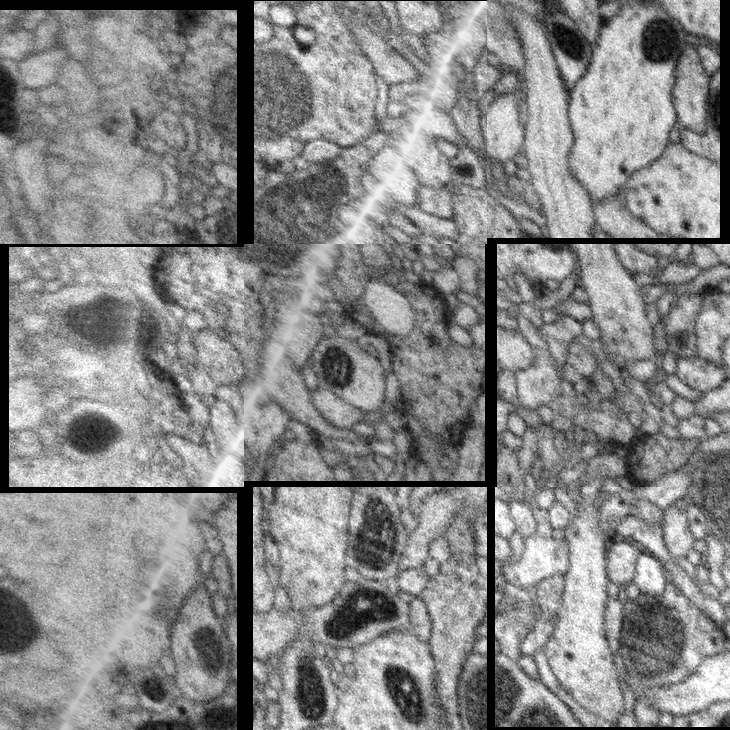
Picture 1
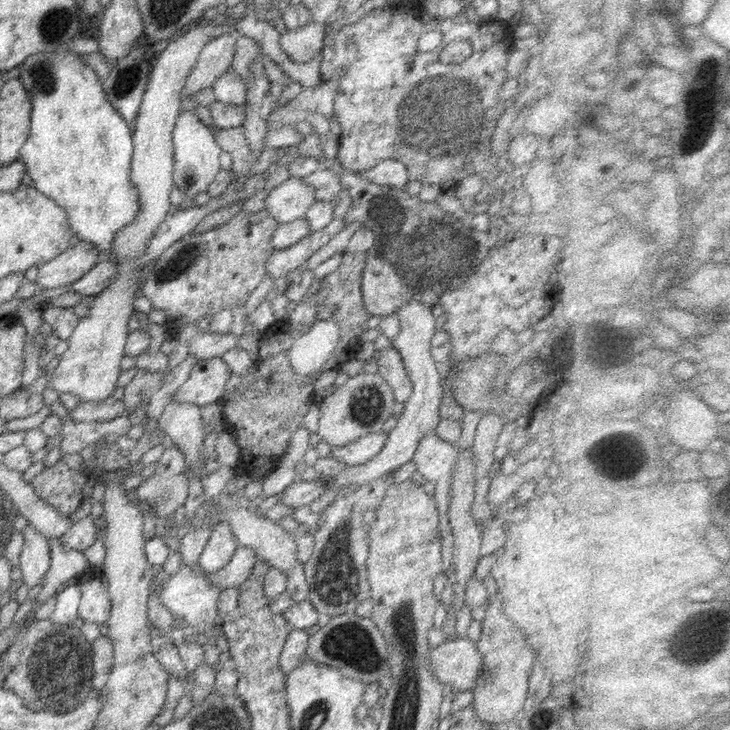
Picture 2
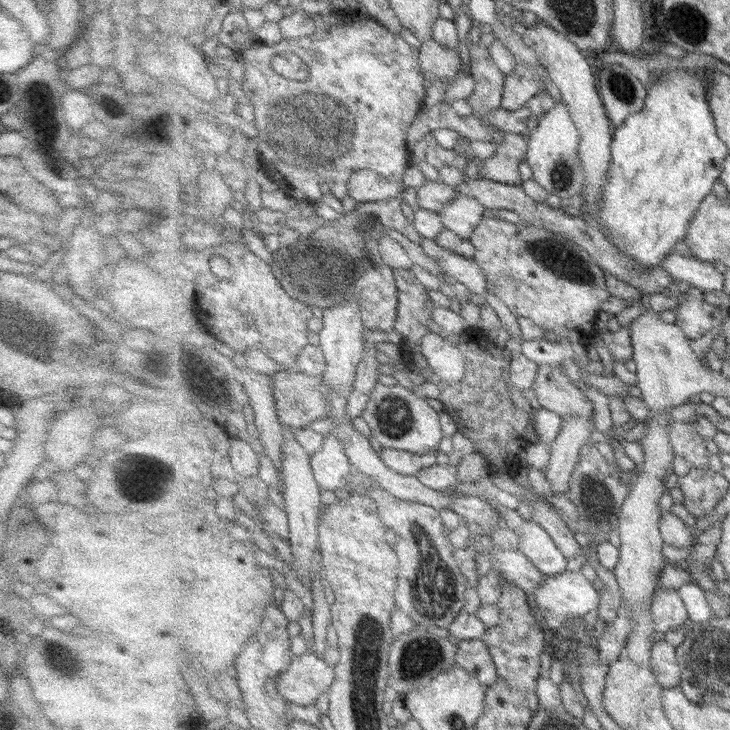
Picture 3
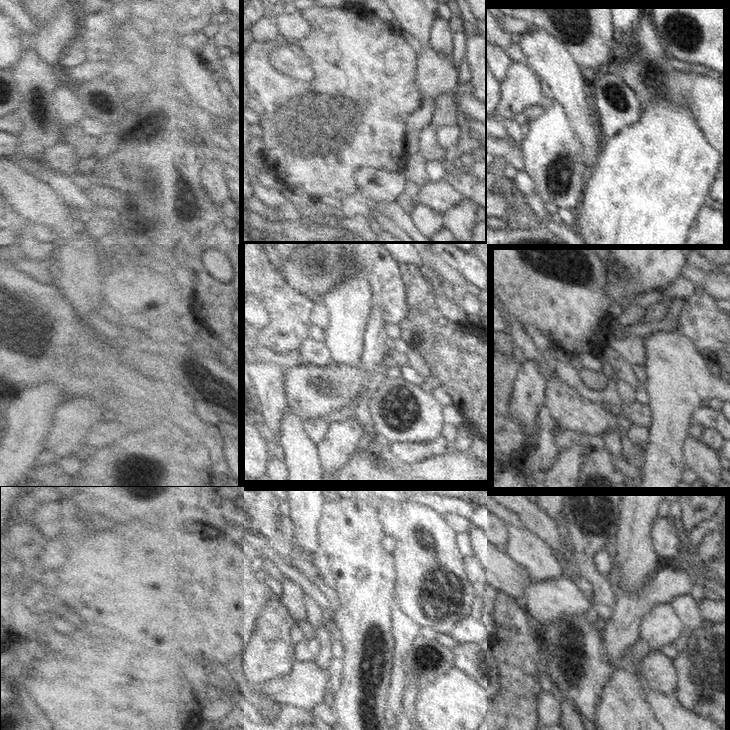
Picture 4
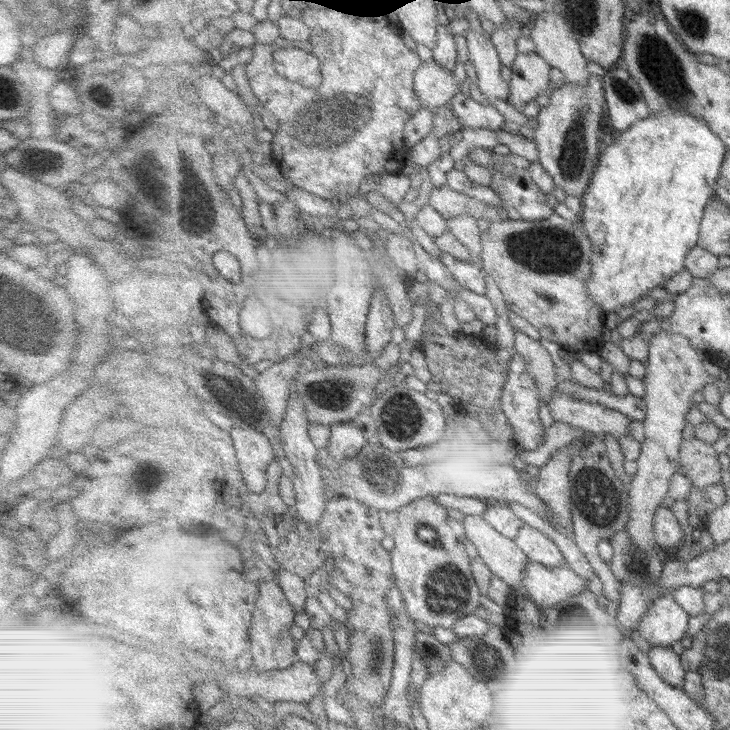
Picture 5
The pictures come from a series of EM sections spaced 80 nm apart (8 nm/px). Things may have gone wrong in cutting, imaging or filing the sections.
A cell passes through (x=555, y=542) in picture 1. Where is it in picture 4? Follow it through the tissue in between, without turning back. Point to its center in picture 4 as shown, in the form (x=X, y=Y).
(x=547, y=601)

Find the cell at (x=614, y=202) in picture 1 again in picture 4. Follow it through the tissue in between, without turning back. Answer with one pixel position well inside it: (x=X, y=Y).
(x=722, y=287)

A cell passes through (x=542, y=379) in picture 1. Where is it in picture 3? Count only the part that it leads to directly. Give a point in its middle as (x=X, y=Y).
(x=566, y=452)

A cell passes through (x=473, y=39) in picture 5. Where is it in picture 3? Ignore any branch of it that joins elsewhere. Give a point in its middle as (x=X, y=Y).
(x=488, y=96)

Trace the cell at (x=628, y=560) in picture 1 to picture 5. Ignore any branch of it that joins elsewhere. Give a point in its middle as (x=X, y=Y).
(x=666, y=622)

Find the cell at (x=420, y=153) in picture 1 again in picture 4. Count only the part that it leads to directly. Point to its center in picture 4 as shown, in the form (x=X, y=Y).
(x=462, y=220)

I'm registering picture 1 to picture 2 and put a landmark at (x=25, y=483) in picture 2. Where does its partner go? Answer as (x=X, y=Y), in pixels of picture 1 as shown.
(x=692, y=453)

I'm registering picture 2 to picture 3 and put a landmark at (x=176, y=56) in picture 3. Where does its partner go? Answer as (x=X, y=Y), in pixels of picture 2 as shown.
(x=566, y=35)

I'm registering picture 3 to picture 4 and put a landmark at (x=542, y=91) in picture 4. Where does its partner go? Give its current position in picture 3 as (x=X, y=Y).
(x=549, y=83)

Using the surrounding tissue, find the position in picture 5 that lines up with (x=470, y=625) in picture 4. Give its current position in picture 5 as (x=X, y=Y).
(x=469, y=621)

